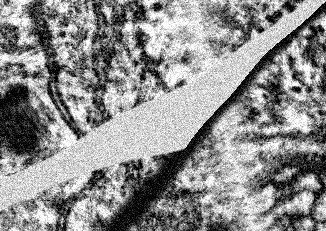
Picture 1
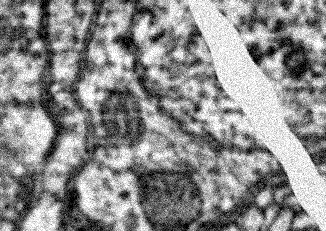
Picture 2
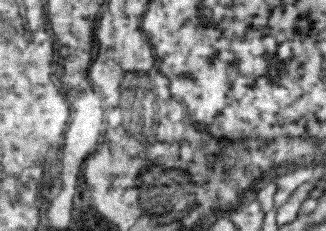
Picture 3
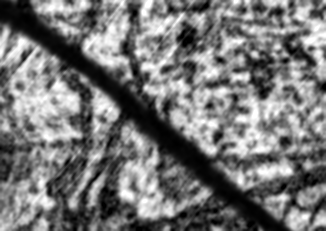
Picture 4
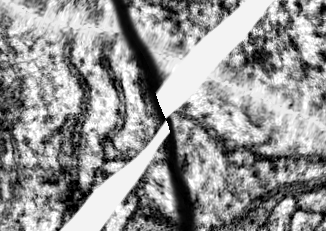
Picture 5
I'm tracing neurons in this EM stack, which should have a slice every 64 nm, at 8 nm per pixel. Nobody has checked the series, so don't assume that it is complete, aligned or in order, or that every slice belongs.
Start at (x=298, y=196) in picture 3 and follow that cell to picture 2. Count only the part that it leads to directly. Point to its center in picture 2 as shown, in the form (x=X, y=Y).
(x=281, y=227)

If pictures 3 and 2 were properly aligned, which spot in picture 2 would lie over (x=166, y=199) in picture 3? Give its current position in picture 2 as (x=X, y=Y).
(x=169, y=198)

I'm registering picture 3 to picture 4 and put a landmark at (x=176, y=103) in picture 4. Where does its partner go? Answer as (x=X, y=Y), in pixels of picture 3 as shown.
(x=193, y=77)

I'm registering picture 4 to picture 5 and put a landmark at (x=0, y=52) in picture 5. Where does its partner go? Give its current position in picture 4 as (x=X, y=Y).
(x=4, y=45)

